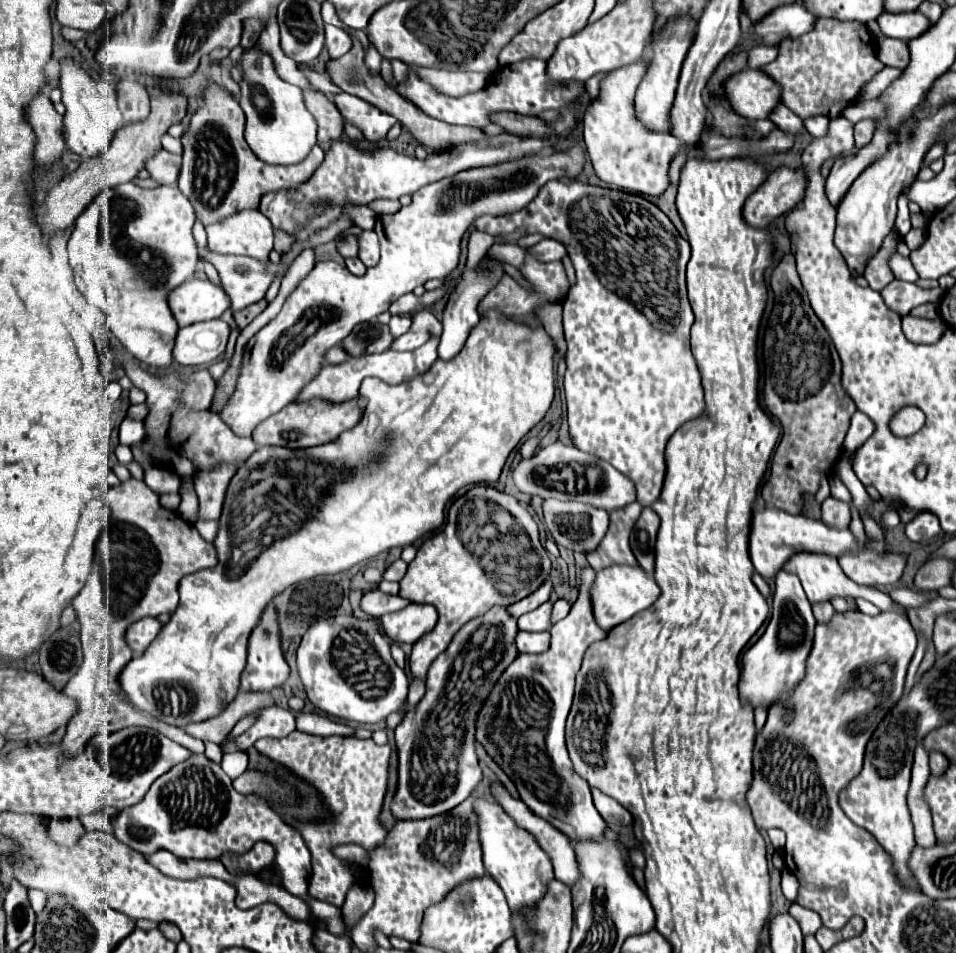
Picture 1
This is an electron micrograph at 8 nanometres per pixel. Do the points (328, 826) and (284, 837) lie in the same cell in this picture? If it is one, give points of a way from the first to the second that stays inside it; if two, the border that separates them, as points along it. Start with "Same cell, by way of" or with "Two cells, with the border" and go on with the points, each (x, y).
Two cells, with the border (280, 814), (284, 824), (290, 825), (290, 828), (296, 829), (296, 832), (300, 833), (300, 836), (311, 852), (312, 875), (308, 882), (308, 888)

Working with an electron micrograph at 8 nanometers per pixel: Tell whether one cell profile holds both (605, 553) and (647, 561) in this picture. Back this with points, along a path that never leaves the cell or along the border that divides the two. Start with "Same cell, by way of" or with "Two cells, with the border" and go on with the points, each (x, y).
Two cells, with the border (638, 564), (630, 548), (630, 534), (644, 508)

